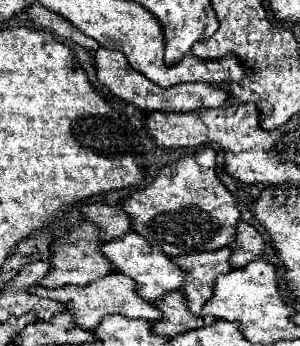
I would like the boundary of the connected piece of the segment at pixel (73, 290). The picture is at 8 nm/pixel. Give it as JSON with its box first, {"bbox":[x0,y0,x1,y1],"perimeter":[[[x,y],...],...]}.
{"bbox":[29,273,161,329],"perimeter":[[[111,273],[111,275],[105,275],[97,281],[91,281],[83,287],[79,285],[69,285],[69,287],[57,287],[57,289],[45,289],[45,287],[31,287],[29,293],[37,295],[37,297],[45,297],[45,299],[53,299],[53,301],[59,301],[67,307],[67,311],[73,315],[75,319],[75,325],[79,325],[81,329],[93,329],[97,327],[97,323],[101,321],[101,317],[109,315],[109,313],[119,313],[119,315],[125,315],[129,319],[145,319],[145,321],[157,321],[161,319],[161,311],[155,309],[149,301],[141,299],[137,293],[135,293],[135,283],[127,277],[127,275],[119,275],[119,273]]]}

